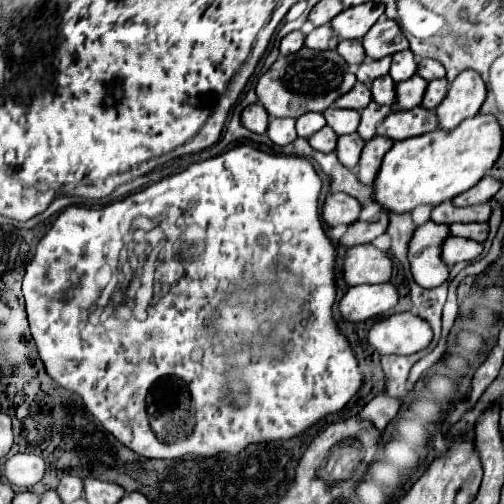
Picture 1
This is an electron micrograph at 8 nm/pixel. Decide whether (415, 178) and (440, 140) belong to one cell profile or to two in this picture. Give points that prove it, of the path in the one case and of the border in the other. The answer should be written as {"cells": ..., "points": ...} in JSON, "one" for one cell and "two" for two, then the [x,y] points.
{"cells":"one","points":[[431,166]]}

